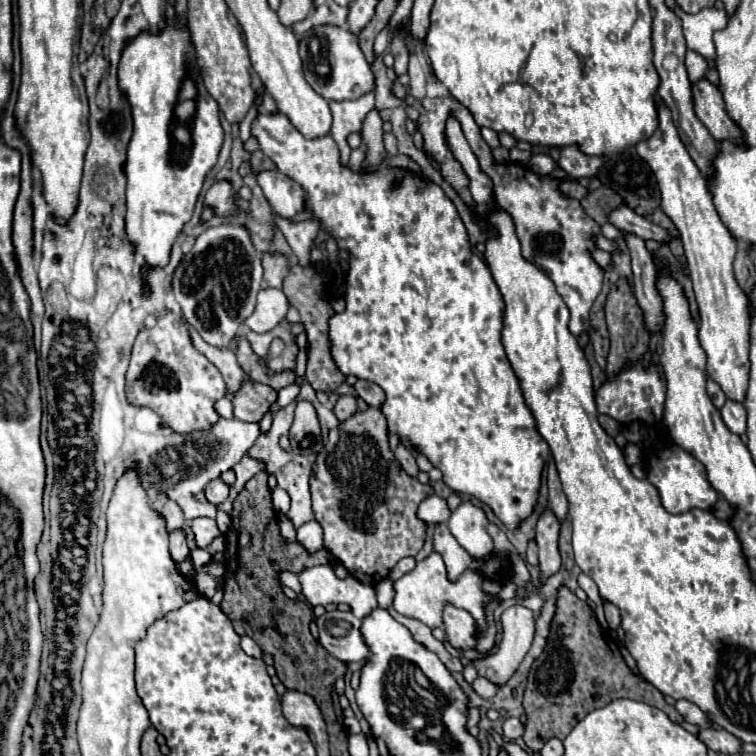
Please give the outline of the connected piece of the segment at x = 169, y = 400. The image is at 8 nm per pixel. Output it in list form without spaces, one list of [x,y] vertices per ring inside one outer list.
[[[165,310],[153,328],[143,328],[133,344],[125,376],[127,400],[133,406],[147,406],[159,414],[161,426],[177,434],[209,430],[217,424],[215,402],[227,392],[221,372],[193,346],[189,326],[181,312]]]

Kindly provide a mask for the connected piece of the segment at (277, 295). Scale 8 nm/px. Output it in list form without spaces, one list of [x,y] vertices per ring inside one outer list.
[[[265,288],[257,294],[255,310],[252,316],[245,320],[245,324],[254,332],[269,332],[285,318],[287,310],[289,302],[285,294],[277,288]]]

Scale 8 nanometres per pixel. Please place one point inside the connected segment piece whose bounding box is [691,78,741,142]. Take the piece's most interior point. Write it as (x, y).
(707, 101)

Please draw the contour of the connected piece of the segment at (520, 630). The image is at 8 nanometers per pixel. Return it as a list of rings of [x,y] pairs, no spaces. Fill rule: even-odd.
[[[523,606],[507,608],[501,614],[501,622],[503,640],[499,644],[499,652],[481,660],[471,660],[471,666],[479,672],[479,676],[491,680],[497,686],[503,686],[515,674],[521,660],[529,652],[535,634],[533,612]]]

